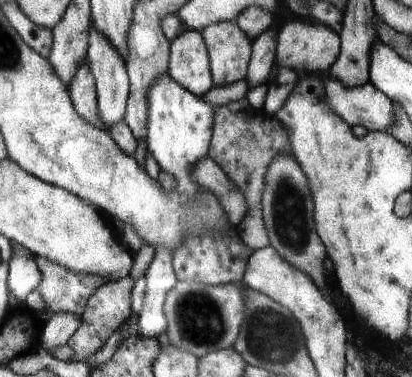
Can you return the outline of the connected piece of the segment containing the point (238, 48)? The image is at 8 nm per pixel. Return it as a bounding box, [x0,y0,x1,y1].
[200,22,253,87]

